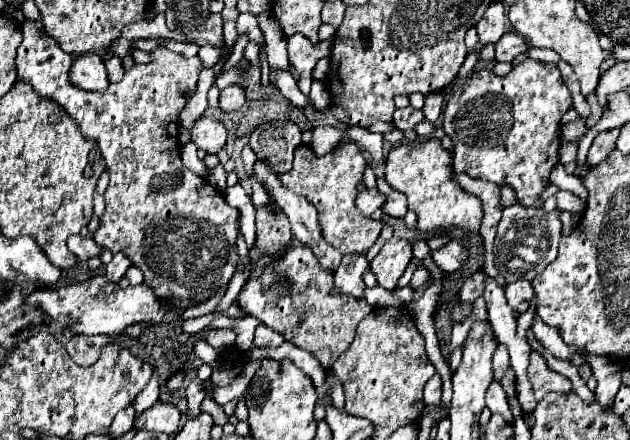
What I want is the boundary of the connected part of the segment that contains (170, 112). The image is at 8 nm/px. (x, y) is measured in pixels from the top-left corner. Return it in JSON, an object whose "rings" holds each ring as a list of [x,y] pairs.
{"rings":[[[25,18],[23,42],[17,50],[17,78],[27,80],[39,96],[47,96],[61,104],[81,128],[83,136],[93,138],[99,144],[101,156],[111,170],[111,182],[105,192],[105,212],[93,240],[99,240],[99,246],[123,252],[131,264],[145,274],[145,284],[149,284],[159,298],[163,298],[163,294],[171,294],[171,298],[193,298],[197,304],[207,302],[229,284],[237,268],[239,210],[229,206],[217,188],[181,162],[179,112],[187,102],[183,92],[189,90],[195,94],[201,72],[199,58],[183,58],[167,48],[157,48],[149,64],[135,64],[131,70],[127,70],[119,84],[111,84],[105,92],[87,92],[75,88],[75,84],[69,80],[69,70],[71,54],[65,54],[55,38],[45,34],[45,30],[33,20]]]}

